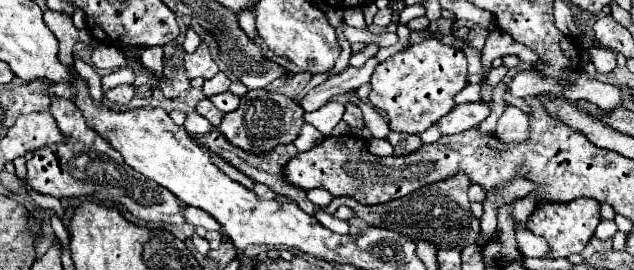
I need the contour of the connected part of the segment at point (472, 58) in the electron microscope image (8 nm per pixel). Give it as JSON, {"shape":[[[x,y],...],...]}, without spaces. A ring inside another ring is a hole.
{"shape":[[[466,45],[462,51],[464,52],[468,62],[467,84],[479,84],[481,82],[481,74],[483,74],[483,66],[481,66],[481,52]]]}

